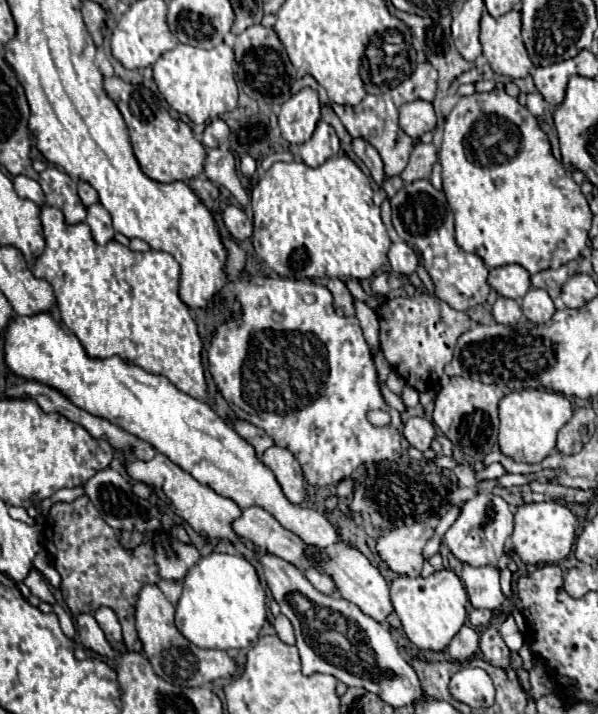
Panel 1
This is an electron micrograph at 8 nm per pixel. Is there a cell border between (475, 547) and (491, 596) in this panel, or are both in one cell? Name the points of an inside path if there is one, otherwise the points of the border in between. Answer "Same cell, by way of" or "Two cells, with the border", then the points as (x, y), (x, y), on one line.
Two cells, with the border (464, 564), (470, 564), (470, 566), (475, 567), (487, 565), (497, 566)

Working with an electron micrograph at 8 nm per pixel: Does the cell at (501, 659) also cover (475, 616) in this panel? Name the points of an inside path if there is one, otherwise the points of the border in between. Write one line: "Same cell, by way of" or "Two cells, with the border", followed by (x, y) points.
Two cells, with the border (479, 630), (484, 629), (485, 627), (488, 627), (490, 625), (490, 622), (492, 621), (492, 618), (495, 616), (496, 612)

